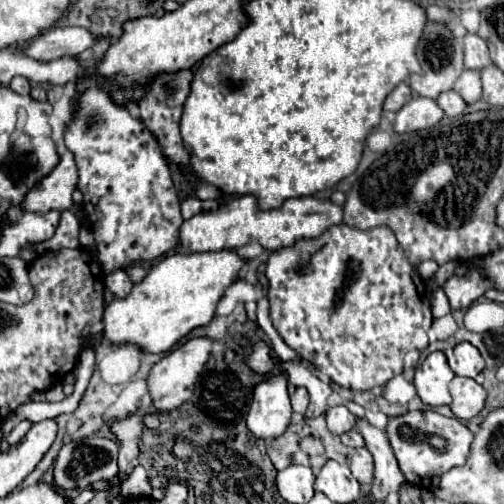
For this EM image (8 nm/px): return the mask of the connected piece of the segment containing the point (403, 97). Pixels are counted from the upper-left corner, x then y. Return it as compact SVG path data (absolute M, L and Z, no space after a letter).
M399 83L389 95L387 95L387 99L385 99L385 103L383 103L383 109L385 111L399 111L409 99L411 99L411 89L409 89L409 85L407 83Z

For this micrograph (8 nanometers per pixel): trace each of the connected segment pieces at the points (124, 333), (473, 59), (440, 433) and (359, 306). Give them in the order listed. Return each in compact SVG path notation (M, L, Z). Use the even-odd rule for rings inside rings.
M227 249L197 255L173 253L163 257L147 277L133 287L129 299L115 299L105 307L103 335L113 343L137 343L149 353L167 353L189 331L211 323L217 303L227 287L239 279L245 263L243 257Z
M467 33L463 37L463 47L465 47L465 67L473 67L479 71L491 63L487 43L477 33Z
M431 409L409 411L405 415L391 417L385 427L385 433L395 451L395 457L399 461L405 479L423 489L435 489L443 473L465 463L469 445L473 441L473 433L465 425L461 425L457 419L443 417ZM437 441L441 441L443 447L435 447Z
M341 223L329 227L315 239L305 239L293 247L273 251L265 271L269 279L273 327L297 355L311 361L317 369L323 369L333 383L353 391L385 385L393 375L403 371L405 353L429 345L427 331L433 321L425 283L407 259L405 277L401 265L403 251L389 227L371 227L363 231Z

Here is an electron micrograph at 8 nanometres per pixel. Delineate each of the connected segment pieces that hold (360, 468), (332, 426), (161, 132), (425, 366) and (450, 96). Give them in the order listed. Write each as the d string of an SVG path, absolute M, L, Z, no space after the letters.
M365 447L355 449L349 465L351 465L353 477L361 485L371 485L373 483L373 457L371 457L371 453Z
M345 405L327 409L327 427L333 435L349 433L355 427L355 423L357 423L357 419L351 415L351 411Z
M177 71L177 73L169 73L169 75L159 75L153 83L149 93L145 95L145 99L141 99L137 105L141 109L141 119L143 123L155 133L165 157L177 165L189 165L189 153L183 147L181 135L179 135L179 119L181 119L181 111L183 111L183 103L189 95L189 83L193 79L193 71Z
M441 351L429 353L415 369L415 389L419 399L429 407L449 405L449 383L455 377L447 357Z
M445 91L437 97L437 103L439 107L445 111L447 117L459 117L465 113L465 107L467 103L461 99L461 95L457 95L455 91Z

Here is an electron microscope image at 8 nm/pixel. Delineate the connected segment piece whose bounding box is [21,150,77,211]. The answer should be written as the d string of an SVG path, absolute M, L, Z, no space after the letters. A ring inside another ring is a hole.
M67 150L59 157L55 169L25 195L21 209L23 211L51 211L51 209L65 211L73 203L71 193L75 185L77 185L77 166L74 155Z

